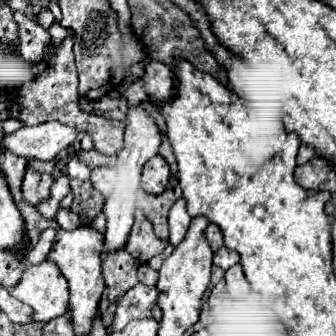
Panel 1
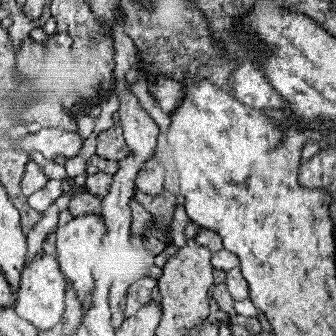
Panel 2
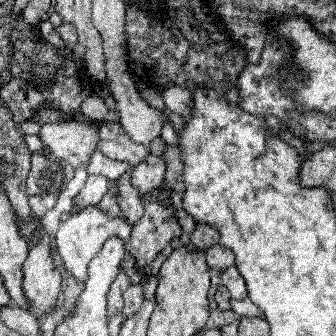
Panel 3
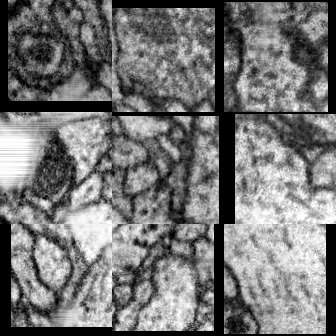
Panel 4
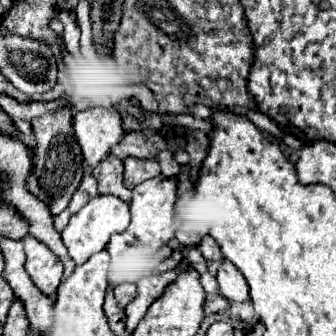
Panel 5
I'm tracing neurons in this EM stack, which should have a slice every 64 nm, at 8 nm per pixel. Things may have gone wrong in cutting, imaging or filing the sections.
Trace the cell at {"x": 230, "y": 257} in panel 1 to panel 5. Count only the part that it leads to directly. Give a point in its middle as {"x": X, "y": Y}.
{"x": 211, "y": 250}

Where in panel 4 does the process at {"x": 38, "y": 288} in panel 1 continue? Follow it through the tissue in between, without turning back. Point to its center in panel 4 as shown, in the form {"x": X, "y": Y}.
{"x": 53, "y": 265}

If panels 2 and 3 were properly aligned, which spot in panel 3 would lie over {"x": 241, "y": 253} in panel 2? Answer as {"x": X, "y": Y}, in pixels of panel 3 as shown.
{"x": 239, "y": 249}

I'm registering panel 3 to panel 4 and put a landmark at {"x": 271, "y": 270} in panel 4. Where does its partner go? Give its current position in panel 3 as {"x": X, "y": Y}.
{"x": 282, "y": 272}

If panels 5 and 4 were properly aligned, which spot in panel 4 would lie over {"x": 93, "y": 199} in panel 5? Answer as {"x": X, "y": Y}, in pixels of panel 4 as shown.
{"x": 93, "y": 201}

